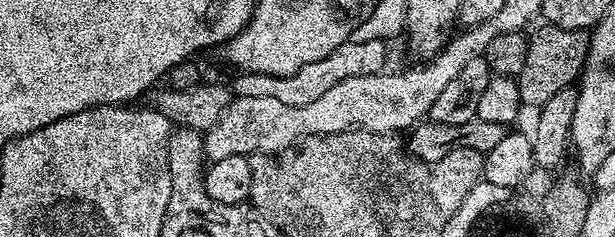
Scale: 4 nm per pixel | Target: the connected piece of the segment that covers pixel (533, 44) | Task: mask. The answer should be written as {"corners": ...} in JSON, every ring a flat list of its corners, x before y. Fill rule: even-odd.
{"corners":[[555,24,541,26,534,33,529,33,527,54,524,68,516,77,520,98,527,109,541,108,548,98,560,94,560,90,571,87,581,77,582,69,586,67,586,55,590,49,590,32,577,28,568,30,558,28]]}

